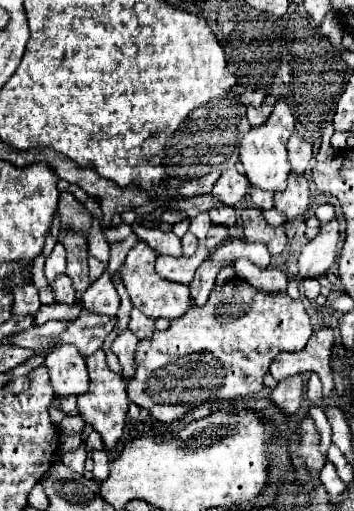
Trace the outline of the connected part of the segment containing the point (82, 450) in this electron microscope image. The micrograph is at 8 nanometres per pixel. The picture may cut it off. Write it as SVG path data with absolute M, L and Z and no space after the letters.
M80 445L76 451L72 453L64 453L62 457L62 463L68 467L68 469L74 469L74 471L84 471L84 461L86 461L86 447Z

